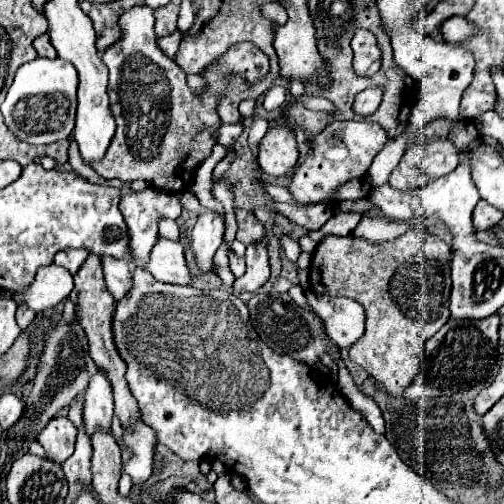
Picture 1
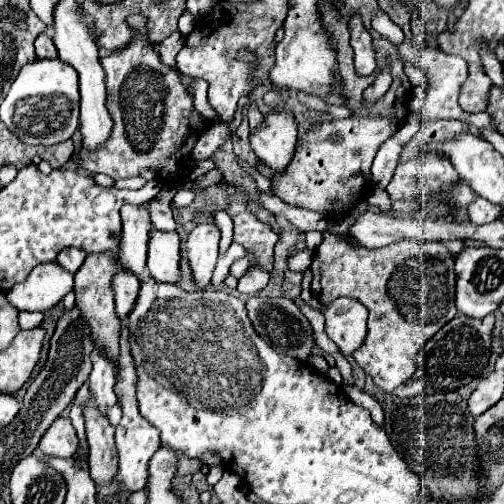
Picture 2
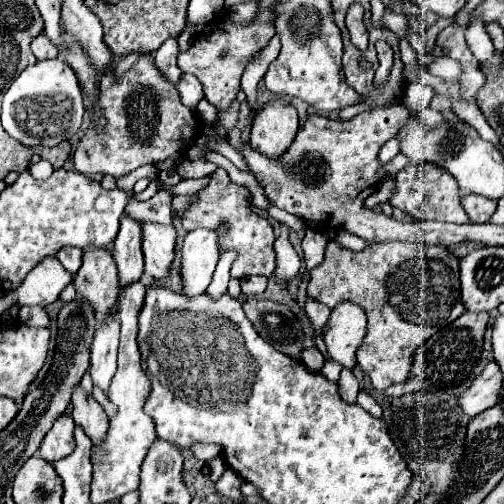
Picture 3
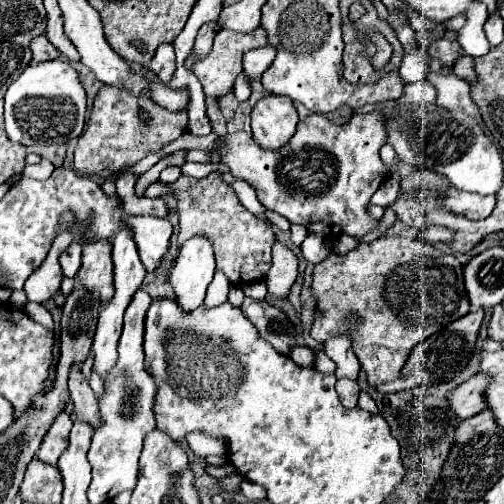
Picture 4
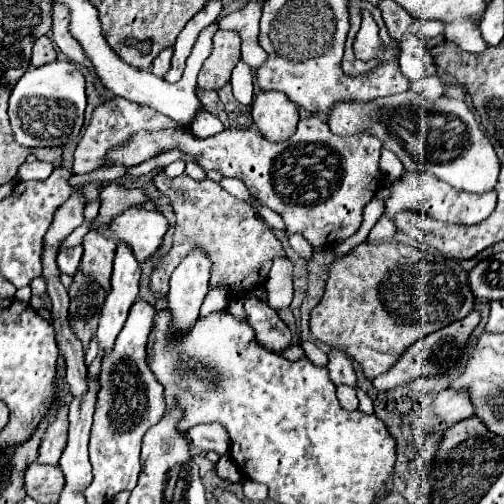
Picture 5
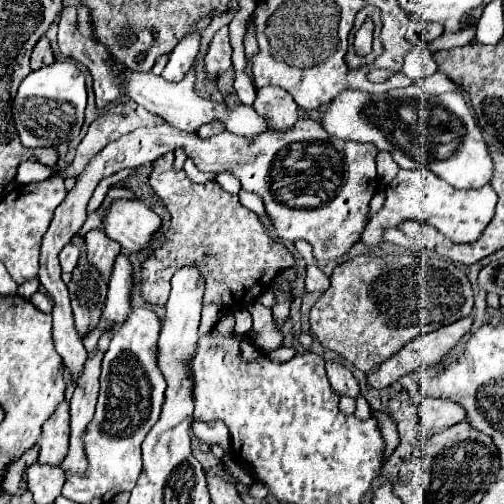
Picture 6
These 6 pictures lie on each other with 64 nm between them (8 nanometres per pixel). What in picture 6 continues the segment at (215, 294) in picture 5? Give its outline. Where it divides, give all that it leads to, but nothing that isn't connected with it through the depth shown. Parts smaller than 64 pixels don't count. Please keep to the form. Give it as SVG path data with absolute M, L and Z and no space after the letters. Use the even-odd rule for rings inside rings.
M216 302L204 304L204 308L202 308L202 322L200 322L200 334L204 334L208 328L212 328L212 324L218 320L220 310L222 310L222 306L216 304Z

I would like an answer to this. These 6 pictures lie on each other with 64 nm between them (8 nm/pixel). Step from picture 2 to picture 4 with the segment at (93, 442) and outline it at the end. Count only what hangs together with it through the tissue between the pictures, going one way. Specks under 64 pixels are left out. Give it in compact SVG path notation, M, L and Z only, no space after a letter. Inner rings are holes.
M72 366L72 370L70 370L68 388L70 388L70 398L74 402L76 420L86 420L86 424L90 424L96 430L100 424L100 406L98 406L98 400L96 400L92 388L88 386L80 368L76 368L76 366Z

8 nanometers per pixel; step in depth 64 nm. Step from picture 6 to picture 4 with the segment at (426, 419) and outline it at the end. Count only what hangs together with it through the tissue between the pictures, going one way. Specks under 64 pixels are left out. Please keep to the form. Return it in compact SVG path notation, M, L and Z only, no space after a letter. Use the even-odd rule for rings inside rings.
M476 374L448 394L448 404L458 414L458 420L476 416L488 408L488 400L484 400L484 388L488 388L488 382L492 382L492 376Z

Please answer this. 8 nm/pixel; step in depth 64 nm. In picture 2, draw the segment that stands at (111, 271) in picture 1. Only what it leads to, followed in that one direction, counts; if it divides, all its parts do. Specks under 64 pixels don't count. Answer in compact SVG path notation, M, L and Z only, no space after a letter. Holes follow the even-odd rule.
M118 264L116 276L112 276L112 292L116 298L118 318L126 316L132 310L134 300L138 296L138 288L140 288L138 276L132 276L132 272L124 272L124 268L120 268L120 264Z

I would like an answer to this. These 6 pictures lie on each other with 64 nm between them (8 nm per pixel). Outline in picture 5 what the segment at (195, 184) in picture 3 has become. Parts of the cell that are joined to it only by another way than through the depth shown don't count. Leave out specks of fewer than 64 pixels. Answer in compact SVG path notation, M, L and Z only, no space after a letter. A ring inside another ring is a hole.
M110 182L110 184L104 184L100 188L100 198L102 198L102 204L100 204L100 212L98 214L98 220L94 222L94 228L102 228L102 224L108 224L116 214L122 214L124 210L140 204L140 202L146 202L149 200L148 195L142 190L142 188L122 188L120 184L116 182Z

